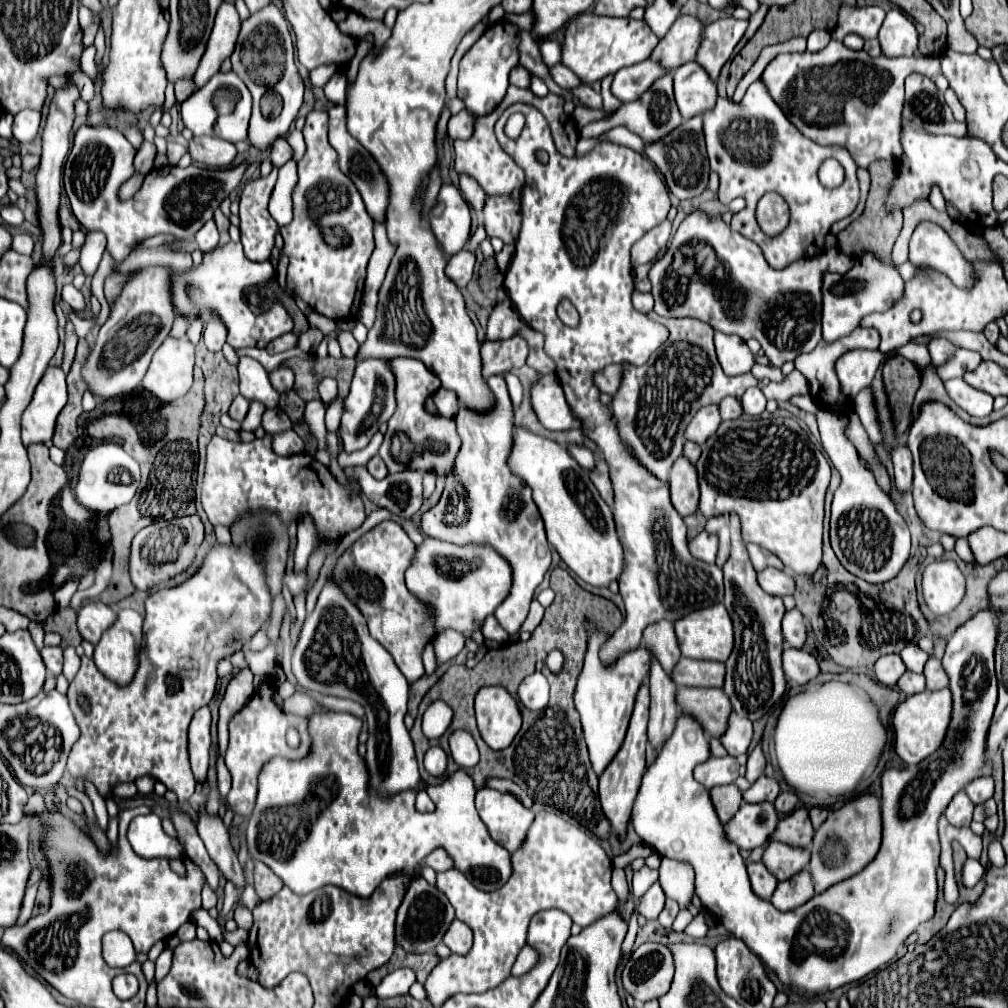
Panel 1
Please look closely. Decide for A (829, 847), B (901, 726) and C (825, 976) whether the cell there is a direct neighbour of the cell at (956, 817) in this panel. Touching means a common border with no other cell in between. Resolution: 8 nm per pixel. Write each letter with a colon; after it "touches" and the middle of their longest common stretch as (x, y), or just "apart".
A: apart
B: apart
C: touches (951, 800)

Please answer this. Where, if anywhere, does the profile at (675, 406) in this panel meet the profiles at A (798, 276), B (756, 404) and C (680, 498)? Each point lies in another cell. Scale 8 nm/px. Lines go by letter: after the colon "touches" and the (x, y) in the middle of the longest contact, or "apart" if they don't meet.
A: touches (687, 317)
B: touches (748, 389)
C: touches (671, 467)

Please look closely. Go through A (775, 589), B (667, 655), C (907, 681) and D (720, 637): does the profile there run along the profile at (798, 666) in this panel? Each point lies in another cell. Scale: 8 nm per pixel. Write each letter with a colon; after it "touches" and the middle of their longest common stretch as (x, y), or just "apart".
A: apart
B: apart
C: apart
D: apart

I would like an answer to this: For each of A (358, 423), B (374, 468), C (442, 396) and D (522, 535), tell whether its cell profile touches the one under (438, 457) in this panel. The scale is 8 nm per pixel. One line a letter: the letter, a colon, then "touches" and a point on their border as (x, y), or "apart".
A: touches (394, 389)
B: touches (383, 463)
C: touches (445, 416)
D: touches (458, 449)

